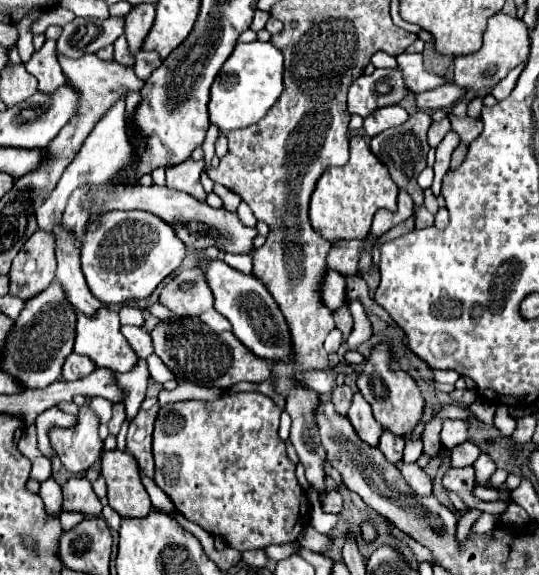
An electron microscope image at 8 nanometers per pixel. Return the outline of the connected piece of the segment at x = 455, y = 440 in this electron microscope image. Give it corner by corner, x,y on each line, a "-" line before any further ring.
445,421
443,431
441,431
441,445
445,449
453,449
455,445
461,445
469,439
467,423
465,421

